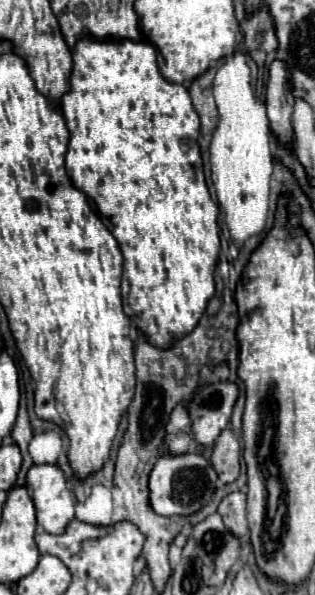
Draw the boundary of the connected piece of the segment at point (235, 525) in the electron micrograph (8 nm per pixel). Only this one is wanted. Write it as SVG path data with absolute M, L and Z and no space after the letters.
M238 490L238 492L228 494L220 502L218 514L222 516L222 520L228 526L228 530L232 534L236 534L238 538L242 538L248 532L248 522L246 522L246 494L244 492Z

